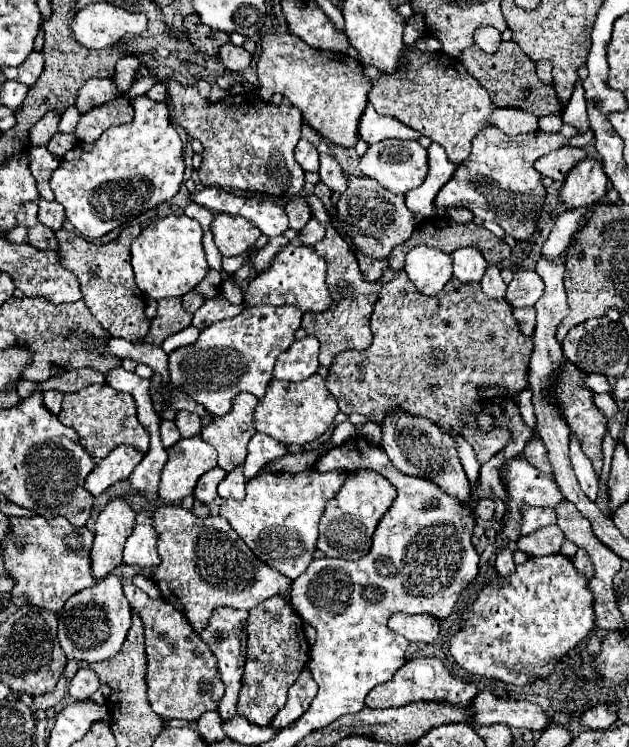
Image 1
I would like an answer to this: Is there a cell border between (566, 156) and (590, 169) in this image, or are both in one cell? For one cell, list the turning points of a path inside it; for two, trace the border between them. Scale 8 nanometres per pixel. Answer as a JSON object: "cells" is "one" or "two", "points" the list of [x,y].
{"cells":"two","points":[[563,181],[567,178],[567,175],[570,173],[570,170],[574,168],[574,166],[577,166],[578,162],[581,162],[581,159],[589,158]]}

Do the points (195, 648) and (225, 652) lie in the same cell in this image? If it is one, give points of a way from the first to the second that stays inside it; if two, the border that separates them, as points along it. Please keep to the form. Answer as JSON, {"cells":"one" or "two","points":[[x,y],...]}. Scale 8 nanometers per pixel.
{"cells":"two","points":[[198,633],[198,636],[208,645],[212,654],[216,657],[219,677],[225,686],[224,695],[220,700],[217,710]]}

